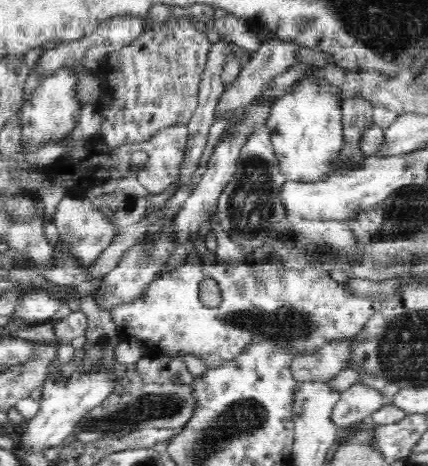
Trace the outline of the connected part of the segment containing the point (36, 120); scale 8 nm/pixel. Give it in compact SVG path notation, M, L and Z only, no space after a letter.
M65 67L57 70L53 75L43 78L37 89L33 92L31 99L26 100L19 111L22 128L22 139L32 143L36 149L39 149L40 142L55 141L67 134L69 130L75 129L78 122L78 111L83 104L77 100L77 78L80 73L74 74L71 67Z

